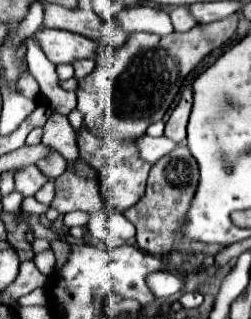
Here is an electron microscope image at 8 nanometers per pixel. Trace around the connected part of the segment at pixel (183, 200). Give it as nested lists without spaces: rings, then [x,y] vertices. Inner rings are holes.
[[[185,143],[175,147],[169,155],[161,157],[153,165],[143,201],[139,201],[137,205],[133,205],[131,209],[127,209],[123,213],[135,225],[137,245],[143,251],[147,251],[151,255],[167,255],[171,251],[179,251],[183,255],[199,255],[199,253],[215,255],[221,251],[221,245],[207,245],[201,241],[185,241],[179,235],[179,227],[183,225],[183,217],[187,215],[187,211],[191,207],[197,185],[199,185],[199,167]]]

